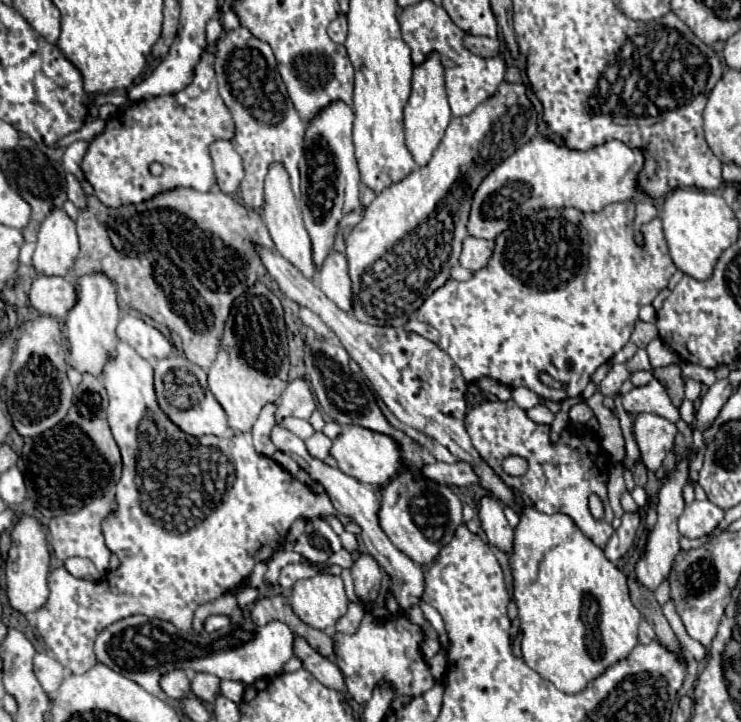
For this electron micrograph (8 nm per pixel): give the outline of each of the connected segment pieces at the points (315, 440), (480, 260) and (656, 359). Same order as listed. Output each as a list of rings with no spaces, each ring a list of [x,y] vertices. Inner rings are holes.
[[[315,432],[311,438],[305,440],[305,444],[307,444],[307,450],[311,450],[311,456],[323,458],[323,460],[329,456],[331,440],[323,432]]]
[[[465,238],[463,242],[463,252],[461,252],[461,266],[469,268],[471,272],[483,268],[491,254],[493,254],[493,248],[495,248],[495,242],[493,240],[479,240],[479,238]]]
[[[653,340],[647,344],[647,354],[649,354],[649,362],[653,368],[661,368],[661,366],[669,366],[673,362],[679,362],[677,354],[663,342],[663,340]]]

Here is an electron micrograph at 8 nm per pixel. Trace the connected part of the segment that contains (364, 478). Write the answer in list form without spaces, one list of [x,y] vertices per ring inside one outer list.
[[[363,426],[345,428],[343,434],[339,438],[335,438],[331,456],[335,456],[335,460],[339,462],[339,468],[345,474],[357,478],[363,484],[371,484],[371,486],[385,484],[387,480],[391,480],[397,474],[397,470],[401,466],[401,448],[399,448],[397,440],[387,434],[363,428]]]

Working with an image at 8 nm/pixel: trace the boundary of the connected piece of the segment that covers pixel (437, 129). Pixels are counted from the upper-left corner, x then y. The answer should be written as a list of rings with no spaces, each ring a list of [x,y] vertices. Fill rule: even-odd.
[[[431,52],[419,66],[413,68],[411,78],[411,96],[405,104],[405,140],[407,148],[413,156],[413,160],[419,166],[425,166],[433,154],[433,150],[439,146],[445,128],[451,122],[451,110],[447,104],[447,92],[445,92],[445,78],[443,78],[443,66],[437,52]]]

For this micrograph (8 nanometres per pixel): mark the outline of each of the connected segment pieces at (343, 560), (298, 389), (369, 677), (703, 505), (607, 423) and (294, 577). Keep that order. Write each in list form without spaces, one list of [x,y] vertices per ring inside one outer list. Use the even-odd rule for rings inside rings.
[[[342,549],[337,553],[333,553],[333,556],[331,556],[325,564],[313,564],[313,562],[311,562],[311,566],[315,566],[315,568],[327,568],[327,566],[331,566],[331,564],[339,564],[341,568],[351,568],[353,562],[354,558],[352,555],[345,549]]]
[[[297,378],[297,380],[289,382],[285,392],[281,394],[279,408],[277,408],[277,422],[281,422],[283,416],[309,418],[315,408],[317,408],[317,402],[315,402],[315,396],[311,392],[309,380]]]
[[[365,614],[359,630],[355,634],[335,634],[337,644],[337,666],[345,676],[345,684],[349,694],[359,702],[365,704],[371,698],[373,688],[377,682],[387,680],[399,694],[405,696],[419,696],[427,692],[435,680],[429,672],[429,666],[421,654],[419,658],[419,640],[423,642],[423,632],[419,626],[411,624],[405,616],[393,616],[387,622],[377,622],[371,614]],[[405,654],[405,656],[403,656]]]
[[[695,500],[691,506],[687,506],[679,518],[679,532],[685,538],[701,538],[707,536],[721,520],[725,512],[709,502],[709,500]]]
[[[597,390],[589,400],[589,408],[595,412],[595,418],[599,420],[599,440],[611,462],[621,462],[625,456],[625,442],[619,428],[619,420],[611,410],[607,410],[603,404],[603,394]]]
[[[289,564],[289,566],[285,566],[283,570],[281,570],[281,580],[279,580],[279,584],[281,584],[281,588],[293,588],[293,584],[297,582],[297,580],[303,580],[303,578],[311,578],[311,576],[315,576],[315,574],[319,574],[319,572],[323,572],[323,570],[315,570],[315,568],[311,568],[311,566],[303,566],[303,564]]]

